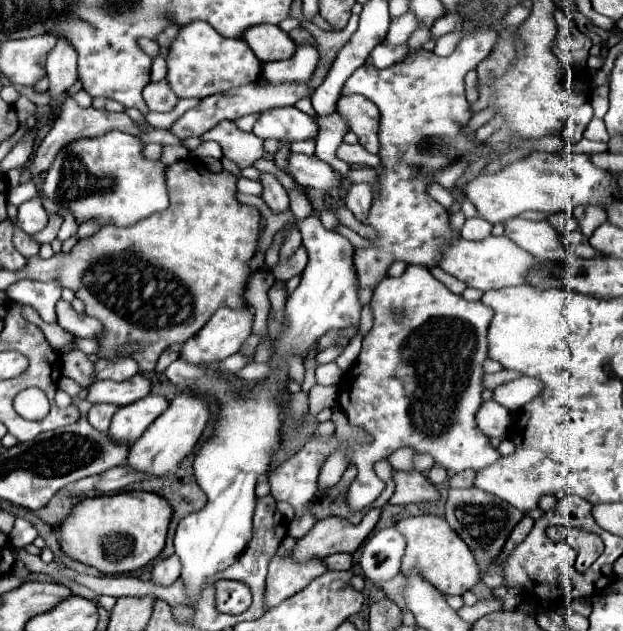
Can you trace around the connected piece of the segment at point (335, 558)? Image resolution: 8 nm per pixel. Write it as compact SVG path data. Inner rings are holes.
M332 554L322 560L328 570L350 570L352 568L352 554Z

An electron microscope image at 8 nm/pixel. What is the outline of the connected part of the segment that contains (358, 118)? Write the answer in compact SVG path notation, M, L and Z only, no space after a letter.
M352 94L352 96L342 96L338 100L338 110L342 116L348 120L350 130L358 136L360 144L372 152L378 154L378 108L364 96Z

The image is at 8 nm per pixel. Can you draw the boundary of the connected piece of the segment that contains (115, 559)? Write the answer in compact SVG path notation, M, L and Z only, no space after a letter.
M120 492L114 496L102 496L102 498L86 498L76 508L72 508L72 514L58 526L58 532L62 536L62 550L88 566L98 568L102 574L126 574L144 568L148 562L152 562L166 544L170 524L170 504L164 498L158 498L152 492Z

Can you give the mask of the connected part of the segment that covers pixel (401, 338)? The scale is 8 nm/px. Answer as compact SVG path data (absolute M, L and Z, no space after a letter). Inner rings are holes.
M408 266L404 274L398 278L386 276L374 288L370 306L372 306L374 326L362 342L362 352L354 364L356 368L350 374L346 374L350 384L344 384L344 378L338 384L338 404L346 412L346 418L350 420L350 424L364 428L374 438L374 442L368 446L348 448L350 464L356 464L358 468L358 478L354 478L346 496L346 504L350 506L352 512L360 512L380 496L380 492L384 490L384 482L380 478L374 478L372 466L376 460L388 458L398 448L412 448L414 452L430 454L436 460L436 464L440 464L452 474L464 470L478 472L500 458L498 450L490 446L486 434L482 434L482 430L478 430L476 424L476 412L482 404L482 390L484 390L482 364L484 360L488 360L486 332L494 314L492 308L484 306L482 302L466 302L460 294L452 294L440 280L436 280L430 274L426 266ZM396 308L402 310L400 320L396 320L392 314ZM400 352L402 352L402 362L414 368L416 390L412 394L406 392L406 388L394 374L396 366L400 364Z

